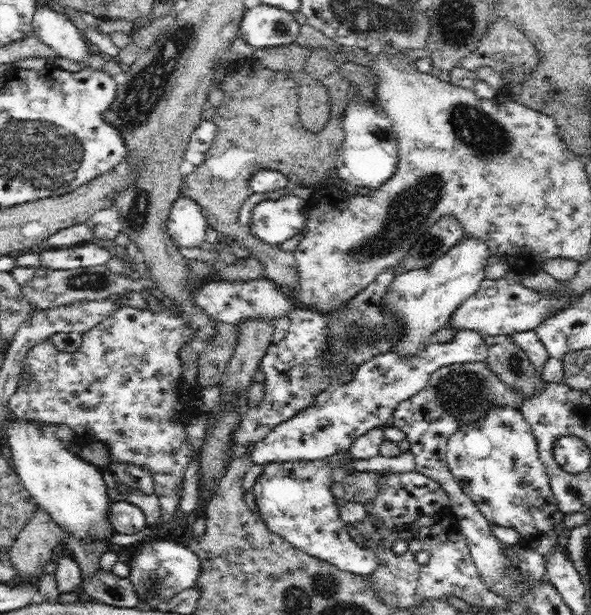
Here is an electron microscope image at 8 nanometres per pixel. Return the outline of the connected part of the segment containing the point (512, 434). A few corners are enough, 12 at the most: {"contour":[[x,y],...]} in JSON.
{"contour":[[519,409],[448,440],[451,474],[512,527],[515,574],[549,580],[558,503]]}

